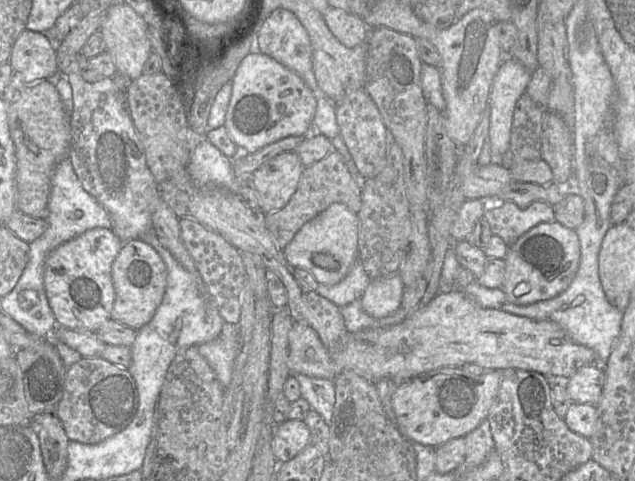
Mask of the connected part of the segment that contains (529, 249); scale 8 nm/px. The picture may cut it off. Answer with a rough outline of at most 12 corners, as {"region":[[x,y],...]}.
{"region":[[557,221],[538,224],[504,258],[516,305],[564,291],[580,243]]}

